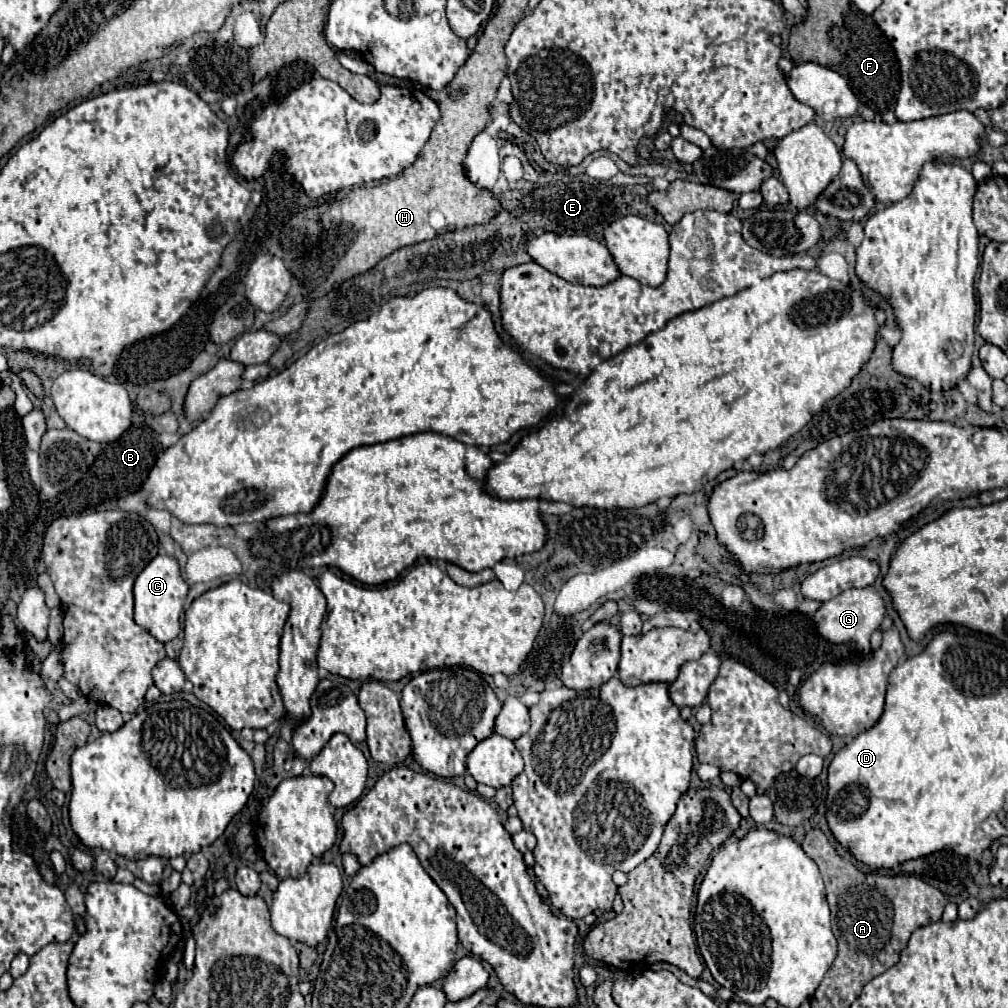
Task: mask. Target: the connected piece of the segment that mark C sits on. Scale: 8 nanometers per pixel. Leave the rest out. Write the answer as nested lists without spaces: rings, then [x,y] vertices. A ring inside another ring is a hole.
[[[157,555],[135,579],[135,621],[145,627],[157,641],[167,643],[179,635],[179,617],[183,613],[183,601],[189,585],[181,577],[179,561],[171,555]]]

